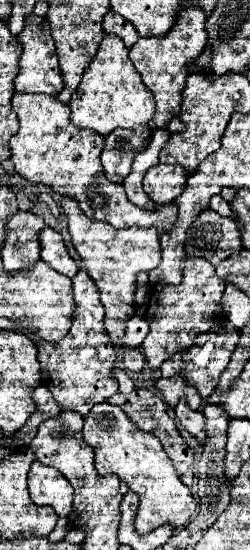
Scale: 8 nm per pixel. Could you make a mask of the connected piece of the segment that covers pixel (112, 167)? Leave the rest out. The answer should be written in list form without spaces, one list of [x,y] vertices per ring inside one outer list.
[[[116,128],[106,136],[106,148],[102,150],[100,160],[110,182],[122,182],[130,174],[132,160],[144,150],[146,136],[152,136],[148,128],[140,128],[138,132]]]

